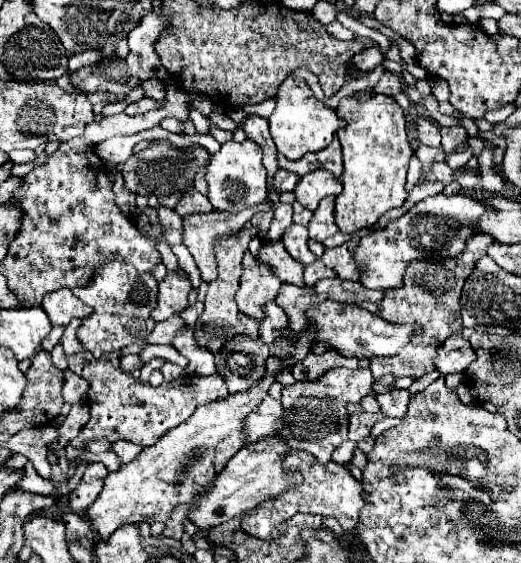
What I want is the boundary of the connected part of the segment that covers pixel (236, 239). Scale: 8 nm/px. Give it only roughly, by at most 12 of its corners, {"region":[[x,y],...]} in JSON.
{"region":[[257,229],[221,239],[197,343],[217,353],[243,333],[235,291]]}

